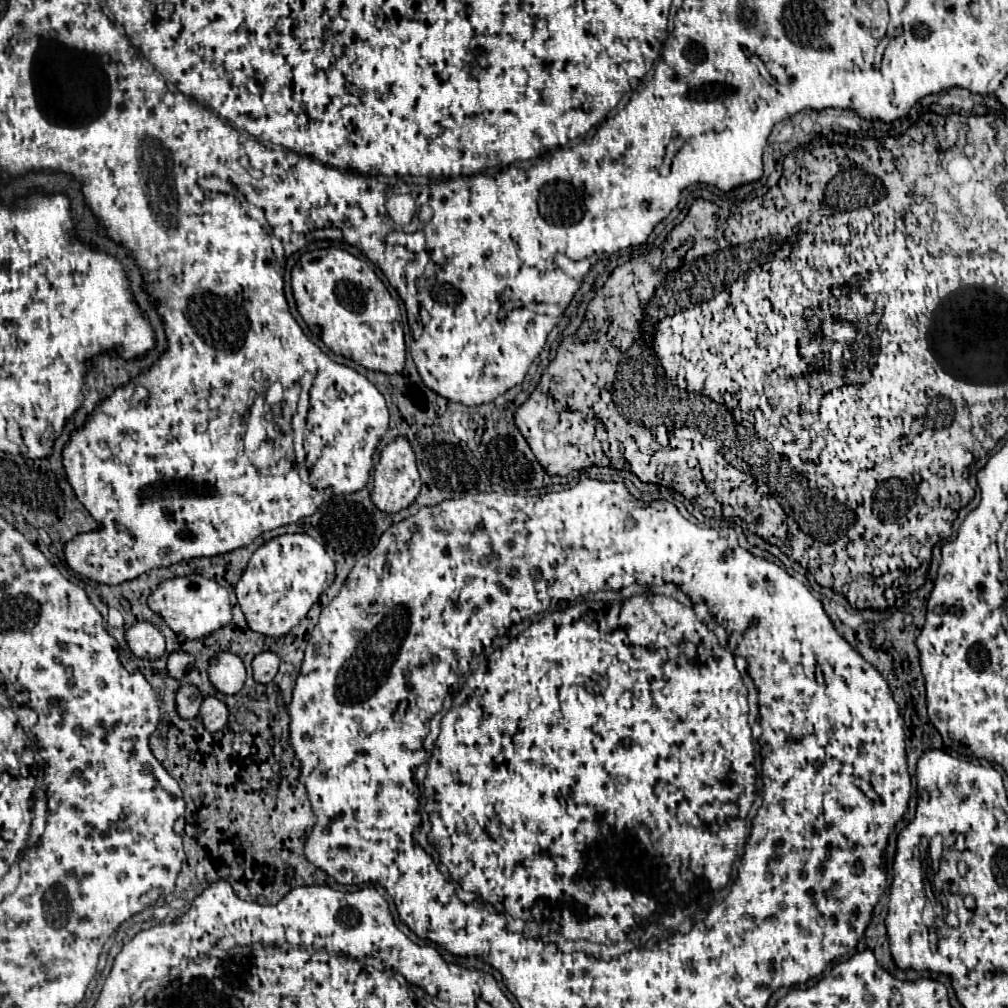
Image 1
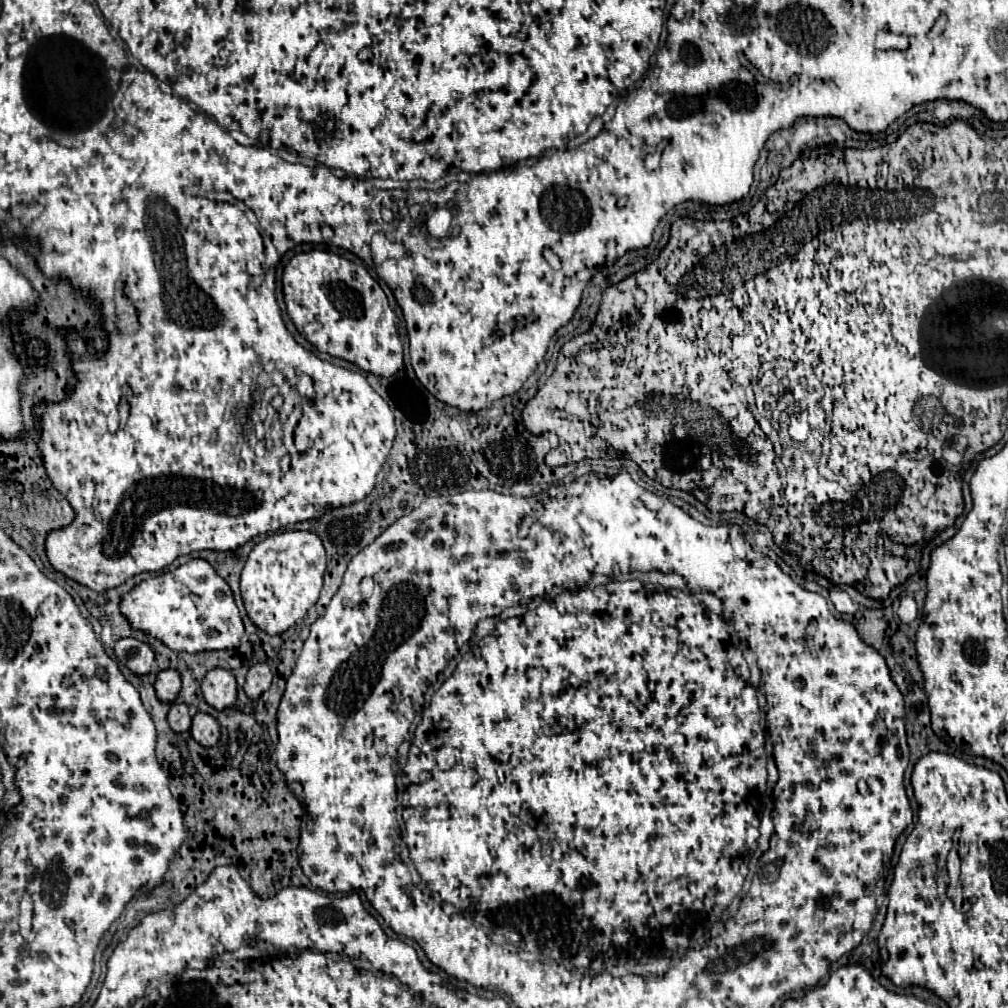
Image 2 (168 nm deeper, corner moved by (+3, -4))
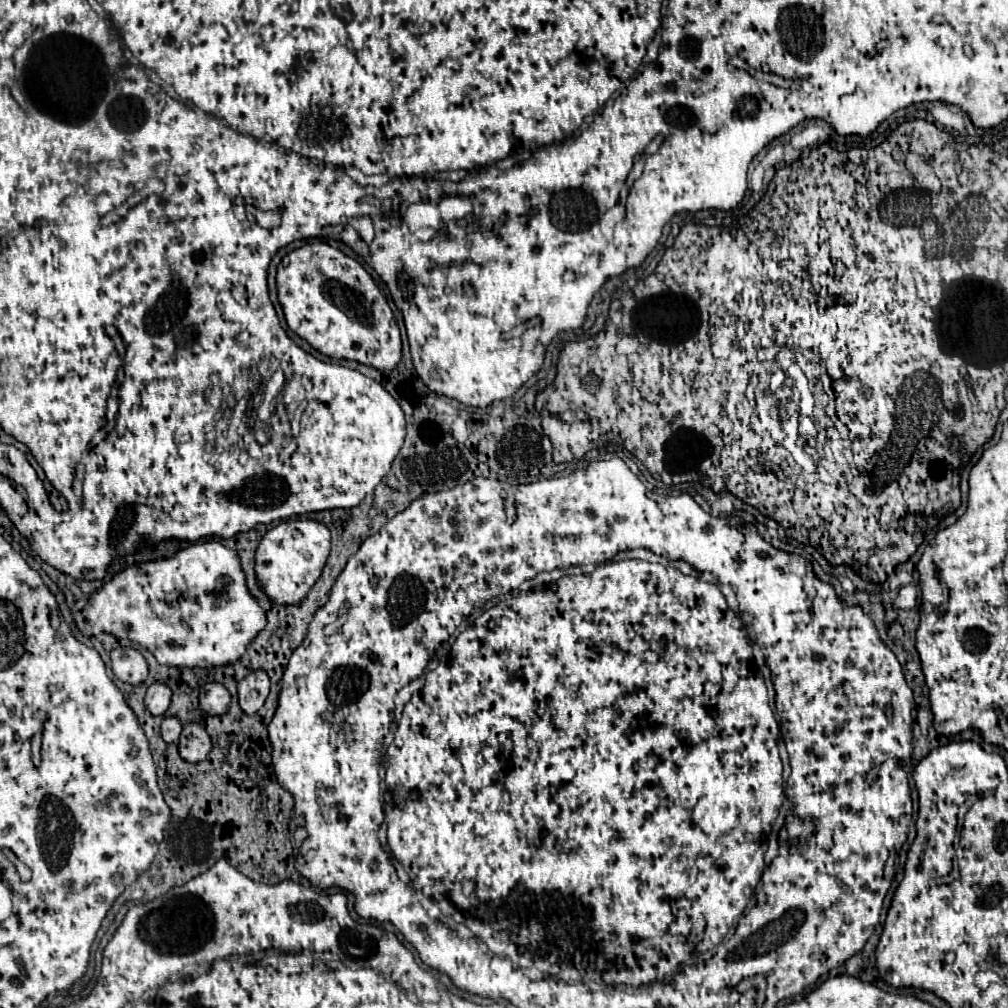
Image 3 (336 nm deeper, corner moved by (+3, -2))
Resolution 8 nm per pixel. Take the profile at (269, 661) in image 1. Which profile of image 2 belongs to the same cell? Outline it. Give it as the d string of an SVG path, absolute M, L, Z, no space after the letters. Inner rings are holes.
M257 663L253 665L249 671L247 671L247 681L245 681L245 693L251 697L251 699L257 699L263 691L269 689L271 685L271 679L273 679L273 673L269 669L267 663Z

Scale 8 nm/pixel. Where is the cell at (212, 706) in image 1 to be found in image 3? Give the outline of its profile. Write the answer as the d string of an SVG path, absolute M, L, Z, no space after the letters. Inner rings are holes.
M189 723L183 727L183 733L179 737L179 755L187 763L199 763L203 761L211 751L211 737L207 735L205 727L199 723Z

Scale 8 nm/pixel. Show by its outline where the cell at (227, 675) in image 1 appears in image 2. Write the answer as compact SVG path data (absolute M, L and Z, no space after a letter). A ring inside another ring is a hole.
M215 667L211 671L207 671L203 683L201 683L201 691L205 701L215 707L215 709L225 709L231 707L237 701L237 681L235 675L227 669Z

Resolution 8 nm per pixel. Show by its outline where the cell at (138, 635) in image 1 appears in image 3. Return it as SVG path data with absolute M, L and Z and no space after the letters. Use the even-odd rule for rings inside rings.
M119 647L111 651L111 669L115 677L123 683L139 685L147 679L147 663L143 655L133 647Z

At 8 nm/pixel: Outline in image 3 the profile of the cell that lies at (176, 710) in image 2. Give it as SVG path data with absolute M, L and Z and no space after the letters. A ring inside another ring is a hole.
M171 715L163 717L161 737L163 737L165 743L177 743L177 739L179 739L179 735L181 735L181 729L183 729L183 727L181 727L181 723L179 723L177 717L171 717Z

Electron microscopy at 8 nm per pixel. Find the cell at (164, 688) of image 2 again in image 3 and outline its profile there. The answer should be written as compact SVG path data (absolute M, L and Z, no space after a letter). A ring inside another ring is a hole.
M163 683L149 685L147 695L145 695L145 709L151 715L161 715L163 717L167 713L169 701L171 701L171 689L167 689L167 685L163 685Z

